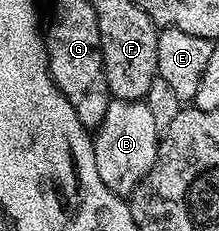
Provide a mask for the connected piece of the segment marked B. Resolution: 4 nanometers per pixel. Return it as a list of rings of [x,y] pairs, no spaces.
[[[112,99],[105,111],[105,117],[101,119],[99,128],[94,130],[95,158],[97,159],[97,171],[101,174],[101,183],[109,187],[109,191],[120,195],[130,195],[141,179],[149,175],[153,163],[157,159],[161,130],[153,123],[152,112],[147,106],[146,100],[142,101],[117,101]]]

